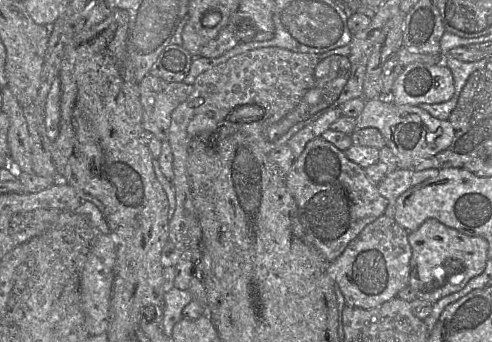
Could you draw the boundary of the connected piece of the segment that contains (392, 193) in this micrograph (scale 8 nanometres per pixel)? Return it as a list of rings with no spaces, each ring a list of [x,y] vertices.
[[[397,168],[392,172],[386,173],[384,178],[377,184],[378,192],[387,200],[384,215],[393,218],[397,198],[409,188],[437,174],[438,169],[435,168],[420,171]]]

